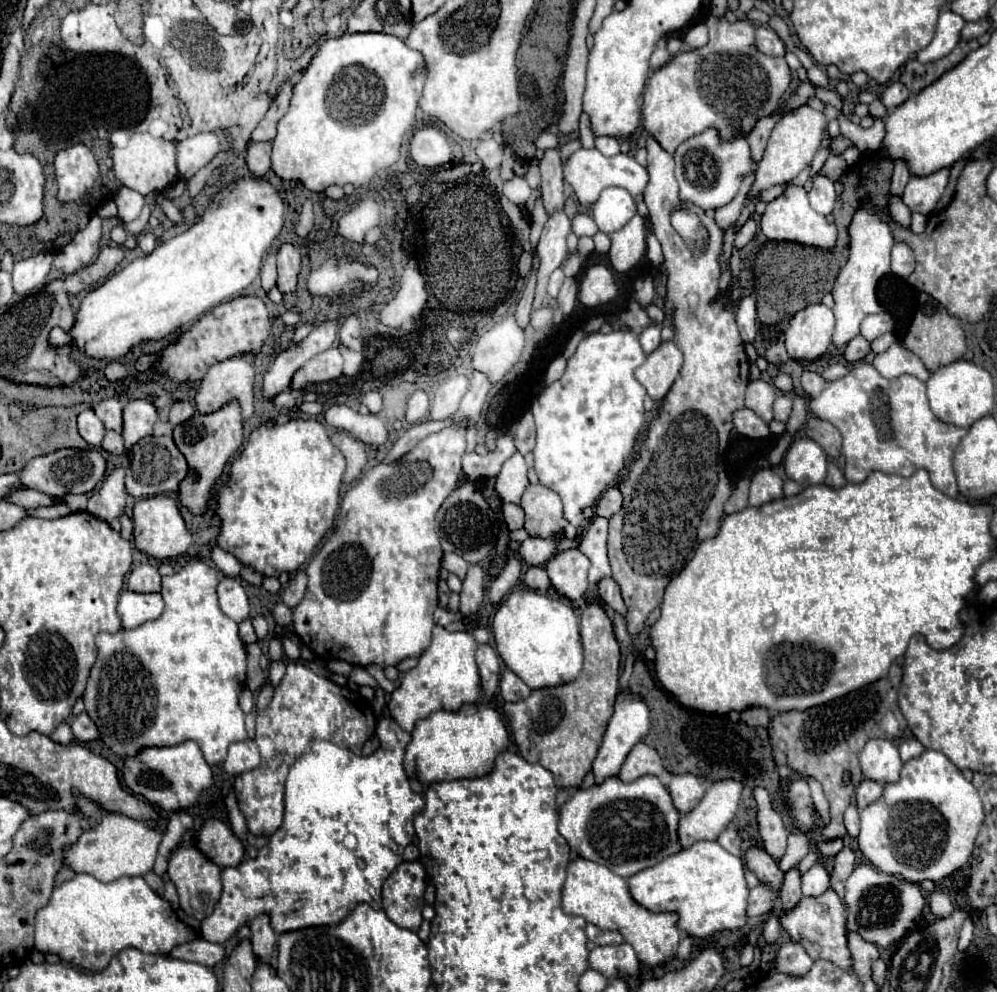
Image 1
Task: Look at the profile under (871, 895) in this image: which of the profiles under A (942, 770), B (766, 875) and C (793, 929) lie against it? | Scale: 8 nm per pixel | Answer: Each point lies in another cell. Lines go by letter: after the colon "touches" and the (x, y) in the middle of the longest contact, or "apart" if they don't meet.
A: touches (890, 874)
B: apart
C: touches (845, 919)

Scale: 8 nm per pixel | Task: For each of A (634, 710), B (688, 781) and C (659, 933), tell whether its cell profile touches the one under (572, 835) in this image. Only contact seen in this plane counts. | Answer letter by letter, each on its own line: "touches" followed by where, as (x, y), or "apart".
A: touches (604, 780)
B: touches (672, 800)
C: touches (600, 864)

